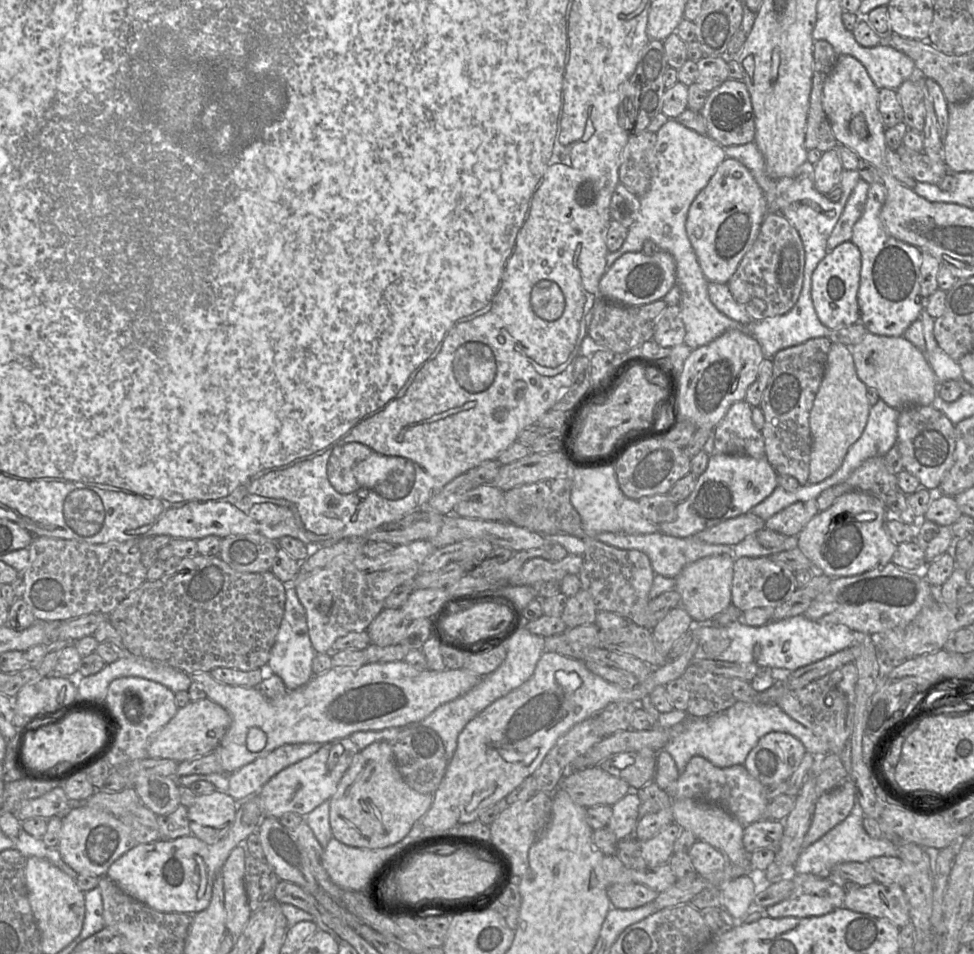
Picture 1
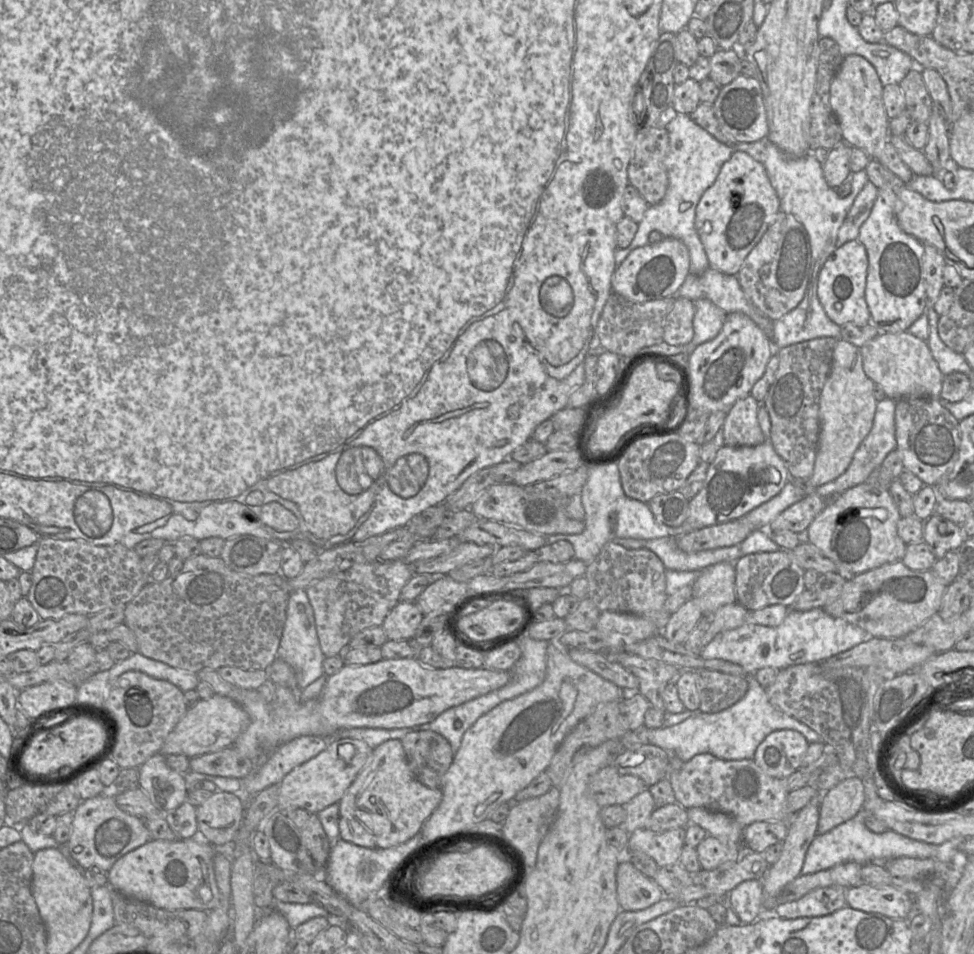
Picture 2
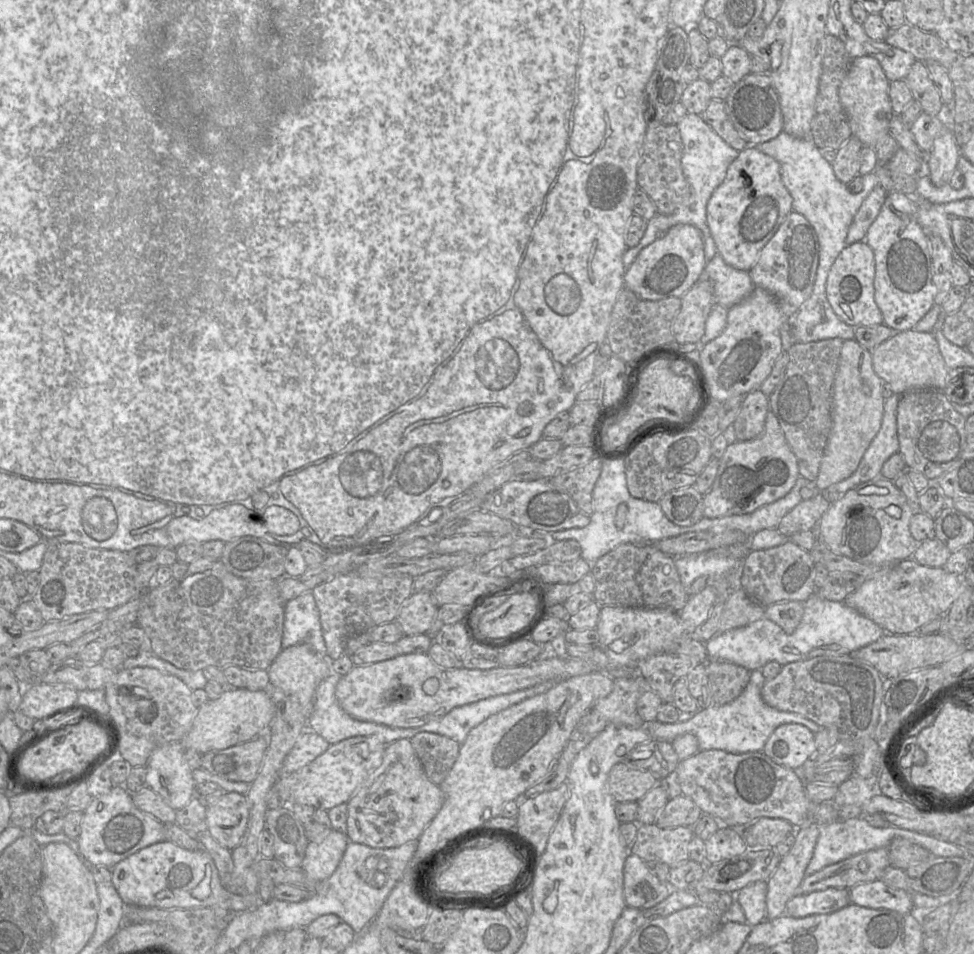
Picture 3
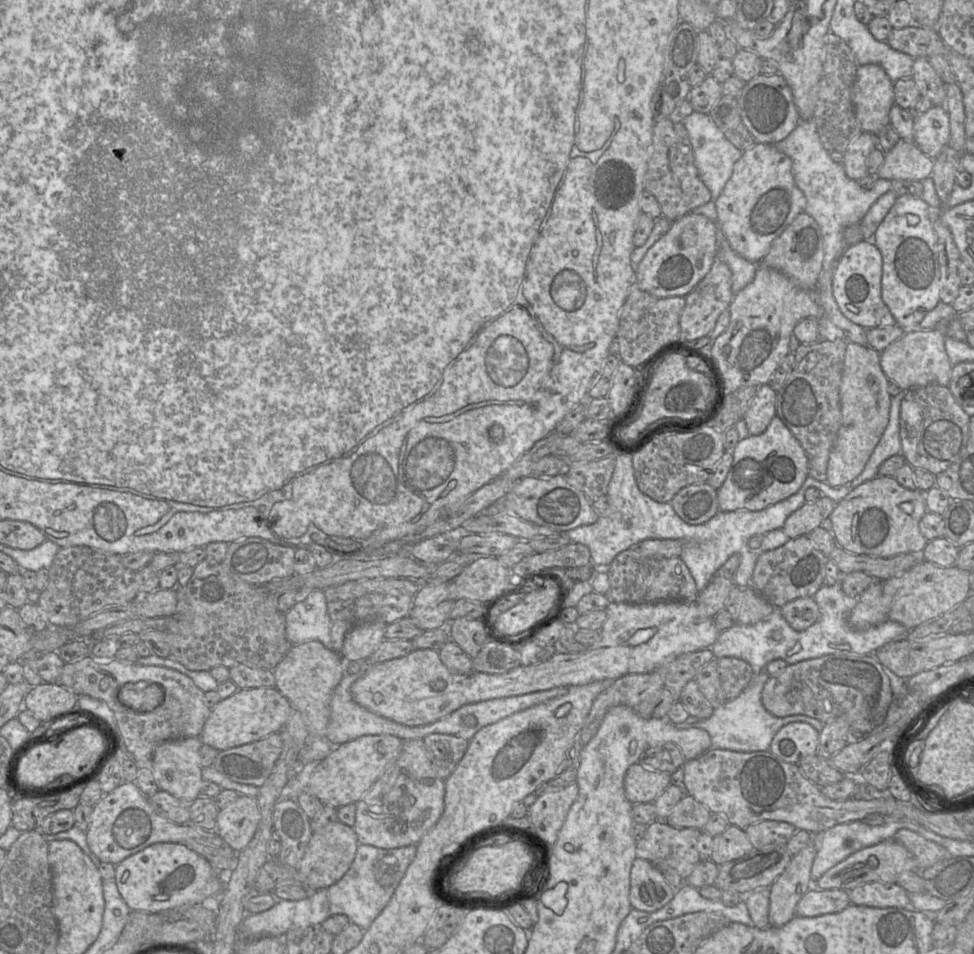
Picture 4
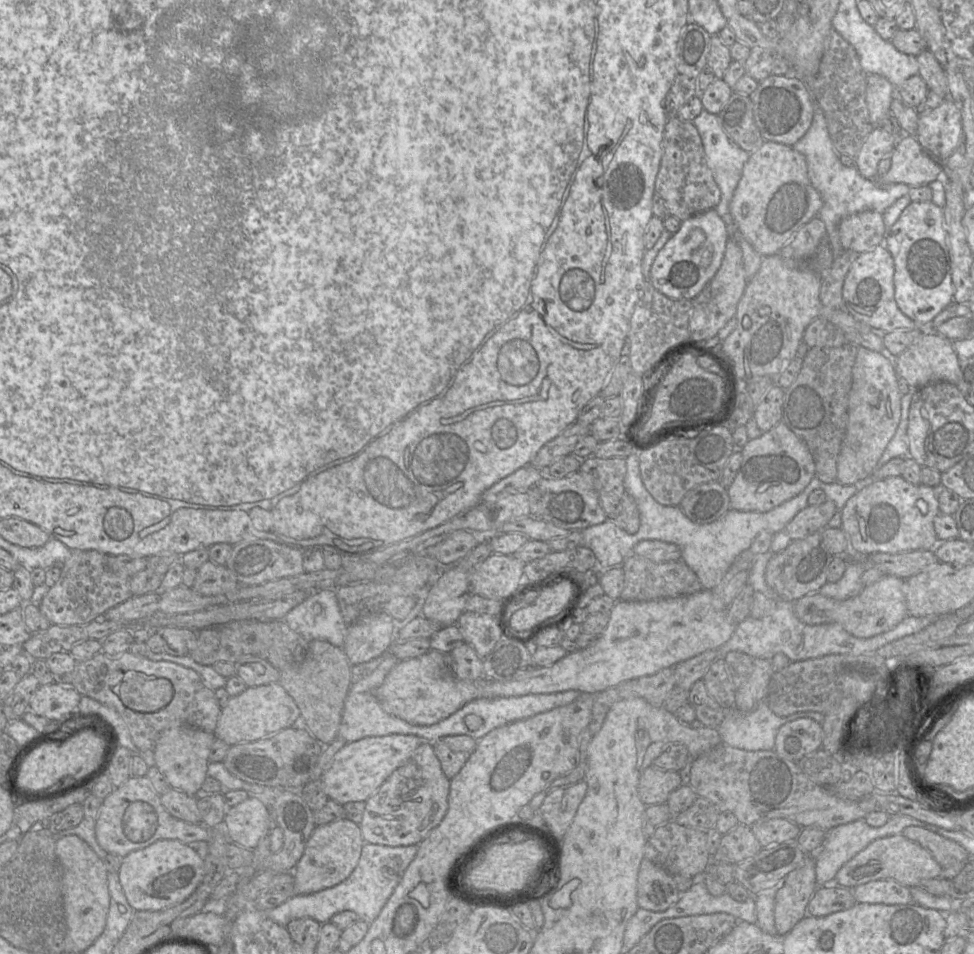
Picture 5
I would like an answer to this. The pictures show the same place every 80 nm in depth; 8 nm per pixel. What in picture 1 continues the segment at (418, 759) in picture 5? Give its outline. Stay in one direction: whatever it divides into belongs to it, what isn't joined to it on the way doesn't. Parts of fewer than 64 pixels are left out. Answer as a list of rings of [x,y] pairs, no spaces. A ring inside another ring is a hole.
[[[389,741],[360,750],[329,799],[329,822],[334,838],[360,848],[383,848],[401,841],[429,810],[433,794],[413,790],[400,775]]]

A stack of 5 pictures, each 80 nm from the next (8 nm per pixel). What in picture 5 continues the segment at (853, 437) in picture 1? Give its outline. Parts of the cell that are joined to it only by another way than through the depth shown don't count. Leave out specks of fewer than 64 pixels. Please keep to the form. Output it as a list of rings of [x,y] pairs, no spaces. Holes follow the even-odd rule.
[[[857,348],[848,402],[848,425],[837,461],[837,482],[853,485],[873,474],[901,419],[902,394],[894,360],[886,352]]]

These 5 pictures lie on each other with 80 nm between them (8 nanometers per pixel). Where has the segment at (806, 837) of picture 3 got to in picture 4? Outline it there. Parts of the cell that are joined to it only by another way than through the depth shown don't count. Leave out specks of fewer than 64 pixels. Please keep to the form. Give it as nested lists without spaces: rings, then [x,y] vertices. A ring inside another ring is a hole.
[[[811,842],[793,855],[785,871],[770,886],[769,924],[780,928],[793,919],[796,906],[810,889],[816,889],[811,879],[811,868],[816,856]]]

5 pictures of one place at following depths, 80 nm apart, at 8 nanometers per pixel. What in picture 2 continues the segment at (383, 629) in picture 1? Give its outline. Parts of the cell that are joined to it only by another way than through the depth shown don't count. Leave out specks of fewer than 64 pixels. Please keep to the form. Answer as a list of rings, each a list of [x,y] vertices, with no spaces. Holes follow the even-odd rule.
[[[415,601],[399,602],[388,613],[381,627],[388,640],[408,640],[415,636],[424,616]]]

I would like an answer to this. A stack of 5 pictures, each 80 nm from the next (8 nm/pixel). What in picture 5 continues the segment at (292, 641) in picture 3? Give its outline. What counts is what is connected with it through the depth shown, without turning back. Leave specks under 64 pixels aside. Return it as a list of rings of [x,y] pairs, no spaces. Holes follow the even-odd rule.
[[[335,589],[312,592],[282,619],[309,641],[326,640],[343,647],[348,625],[344,622]]]

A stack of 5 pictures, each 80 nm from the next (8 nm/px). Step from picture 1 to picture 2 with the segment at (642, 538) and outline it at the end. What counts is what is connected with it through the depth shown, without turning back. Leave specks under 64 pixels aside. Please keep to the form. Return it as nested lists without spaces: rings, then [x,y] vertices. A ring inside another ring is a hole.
[[[671,536],[653,539],[614,538],[612,541],[628,549],[651,550],[660,558],[667,570],[701,571],[718,562],[734,563],[743,556],[739,545],[685,552],[678,547],[676,538]]]

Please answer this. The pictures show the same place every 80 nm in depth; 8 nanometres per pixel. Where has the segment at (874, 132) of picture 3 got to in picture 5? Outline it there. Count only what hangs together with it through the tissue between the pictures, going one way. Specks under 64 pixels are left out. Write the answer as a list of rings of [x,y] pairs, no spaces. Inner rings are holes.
[[[879,74],[867,75],[866,103],[873,126],[881,126],[895,96],[896,88],[887,78]]]

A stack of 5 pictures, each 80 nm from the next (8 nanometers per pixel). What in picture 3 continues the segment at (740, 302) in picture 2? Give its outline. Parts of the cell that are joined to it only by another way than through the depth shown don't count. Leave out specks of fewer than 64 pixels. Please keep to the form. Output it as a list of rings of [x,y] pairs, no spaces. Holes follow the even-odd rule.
[[[717,253],[706,263],[701,278],[707,278],[712,284],[715,304],[728,310],[746,299],[755,288],[749,271],[726,264]]]

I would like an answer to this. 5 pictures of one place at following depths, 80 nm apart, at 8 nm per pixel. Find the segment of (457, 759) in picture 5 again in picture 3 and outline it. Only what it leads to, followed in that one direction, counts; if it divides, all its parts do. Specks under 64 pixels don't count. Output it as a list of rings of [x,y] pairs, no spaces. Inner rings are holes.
[[[431,732],[417,733],[410,742],[428,779],[441,785],[454,765],[461,745],[447,736]]]

